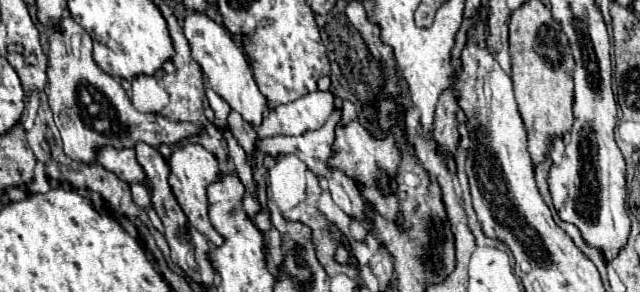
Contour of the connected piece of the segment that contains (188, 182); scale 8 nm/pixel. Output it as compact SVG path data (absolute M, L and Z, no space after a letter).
M186 144L186 146L182 146L182 150L172 152L168 164L170 164L170 186L172 186L172 192L174 192L180 208L184 210L188 222L200 234L204 234L212 246L222 246L224 238L214 230L214 226L208 220L208 206L210 204L208 204L208 198L206 198L208 186L222 178L218 160L208 150L204 150L200 144Z

